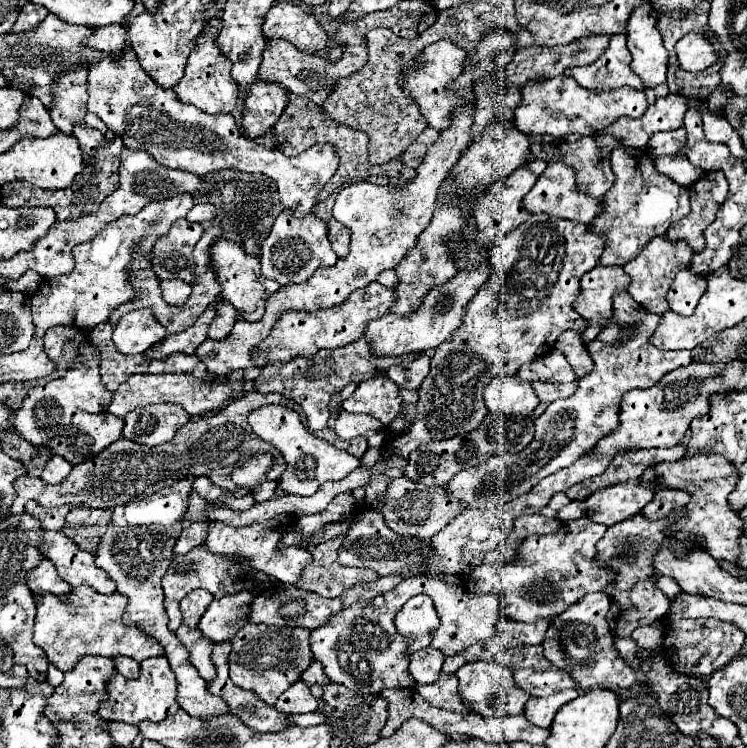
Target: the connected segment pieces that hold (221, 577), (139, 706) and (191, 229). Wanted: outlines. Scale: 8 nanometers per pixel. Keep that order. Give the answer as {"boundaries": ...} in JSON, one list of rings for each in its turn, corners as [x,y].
{"boundaries":[[[[197,545],[187,555],[175,555],[171,561],[171,567],[167,569],[162,579],[169,629],[175,631],[181,625],[179,601],[187,595],[187,591],[201,587],[201,589],[207,589],[209,593],[213,593],[215,599],[221,599],[225,595],[235,595],[235,593],[257,589],[259,585],[271,585],[271,583],[275,583],[275,579],[271,575],[253,569],[249,563],[241,563],[239,559],[231,559],[231,557],[225,559],[223,555],[211,553],[205,545]]],[[[151,657],[143,661],[139,679],[123,679],[123,675],[115,675],[115,679],[107,681],[107,691],[111,699],[99,709],[99,715],[103,715],[103,719],[107,721],[125,721],[139,725],[141,721],[163,721],[179,709],[177,679],[169,667],[167,657]]],[[[177,219],[169,233],[161,237],[153,247],[151,269],[159,279],[181,279],[187,283],[195,281],[193,247],[201,239],[203,227],[193,225],[187,219]]]]}

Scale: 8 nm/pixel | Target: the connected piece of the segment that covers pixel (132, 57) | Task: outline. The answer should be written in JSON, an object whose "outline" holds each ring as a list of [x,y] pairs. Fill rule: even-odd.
{"outline":[[[127,49],[127,55],[119,63],[113,63],[111,57],[103,57],[95,63],[89,69],[87,89],[87,109],[119,135],[125,147],[147,151],[157,163],[195,175],[223,169],[265,173],[279,183],[279,201],[283,207],[291,207],[295,217],[313,211],[319,203],[321,189],[335,175],[339,165],[339,157],[331,145],[313,145],[297,157],[285,157],[277,149],[245,139],[237,129],[233,115],[209,115],[193,105],[181,103],[173,89],[163,89],[141,69],[133,49]]]}

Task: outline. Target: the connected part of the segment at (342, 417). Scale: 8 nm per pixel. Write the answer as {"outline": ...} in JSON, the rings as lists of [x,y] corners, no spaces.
{"outline":[[[339,411],[335,421],[335,433],[339,435],[339,439],[365,437],[369,441],[369,447],[383,445],[383,425],[375,421],[371,415],[355,415]]]}

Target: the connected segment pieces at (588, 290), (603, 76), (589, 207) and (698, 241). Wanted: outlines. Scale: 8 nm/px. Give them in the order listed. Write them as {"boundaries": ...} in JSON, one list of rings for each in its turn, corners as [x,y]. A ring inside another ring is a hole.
{"boundaries":[[[[597,265],[581,277],[581,295],[575,301],[575,309],[585,315],[585,319],[589,319],[589,327],[581,333],[581,339],[585,343],[593,341],[599,335],[603,321],[613,311],[613,297],[621,291],[627,291],[629,283],[631,277],[615,265]]],[[[611,35],[605,53],[591,65],[571,67],[567,71],[581,87],[589,91],[611,91],[619,87],[643,89],[643,81],[631,71],[631,53],[627,49],[627,35]]],[[[563,163],[547,165],[547,169],[537,179],[533,189],[523,197],[523,207],[531,215],[547,213],[547,215],[569,219],[569,221],[575,221],[575,223],[589,223],[591,219],[595,219],[595,215],[599,211],[603,211],[601,197],[595,199],[595,197],[587,197],[587,195],[581,195],[581,193],[575,191],[575,175],[571,173],[571,167],[563,167]]],[[[707,171],[697,183],[689,187],[691,191],[691,213],[681,221],[673,223],[667,231],[667,237],[687,239],[693,251],[703,249],[703,229],[713,223],[717,209],[727,197],[727,181],[723,171]]]]}

